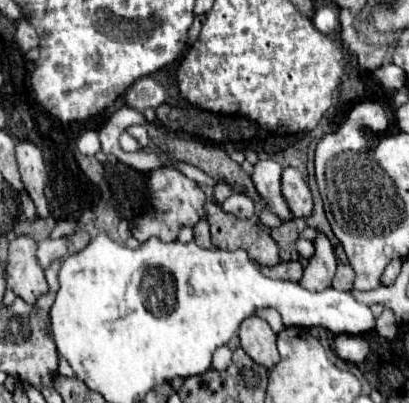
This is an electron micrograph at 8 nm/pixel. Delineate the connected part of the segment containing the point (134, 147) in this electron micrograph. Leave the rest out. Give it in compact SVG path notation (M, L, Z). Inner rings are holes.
M127 131L121 133L119 143L121 143L121 149L123 149L123 151L141 151L141 149L143 149L143 147L139 145L139 141L137 141L135 137L131 137Z

